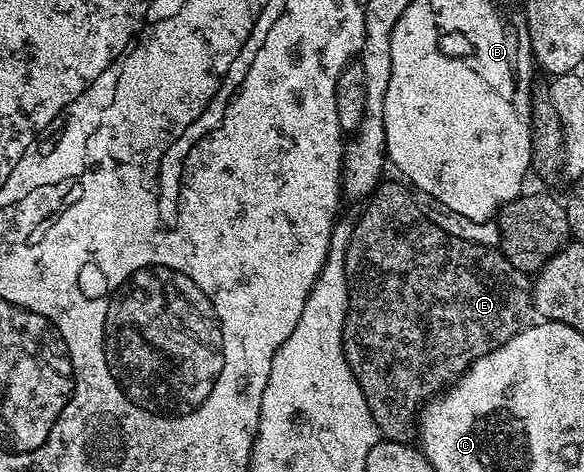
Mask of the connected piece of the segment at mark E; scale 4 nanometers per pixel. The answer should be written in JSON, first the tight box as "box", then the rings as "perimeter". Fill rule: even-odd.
{"box":[343,181,536,442],"perimeter":[[[382,181],[376,186],[374,195],[366,199],[363,210],[366,217],[363,219],[362,226],[359,226],[358,233],[355,234],[354,245],[351,246],[351,258],[345,258],[349,308],[343,329],[343,351],[345,360],[369,404],[369,412],[377,424],[380,435],[389,442],[411,442],[417,434],[416,415],[423,407],[442,394],[447,387],[452,386],[473,363],[481,360],[481,356],[501,348],[501,344],[513,340],[513,336],[527,329],[529,323],[536,317],[535,301],[531,295],[532,279],[525,272],[513,268],[513,264],[509,264],[502,250],[494,245],[482,246],[473,244],[469,240],[460,240],[458,236],[445,232],[445,228],[437,225],[434,218],[427,217],[421,206],[411,206],[411,198],[403,194],[396,181],[387,181]]]}

